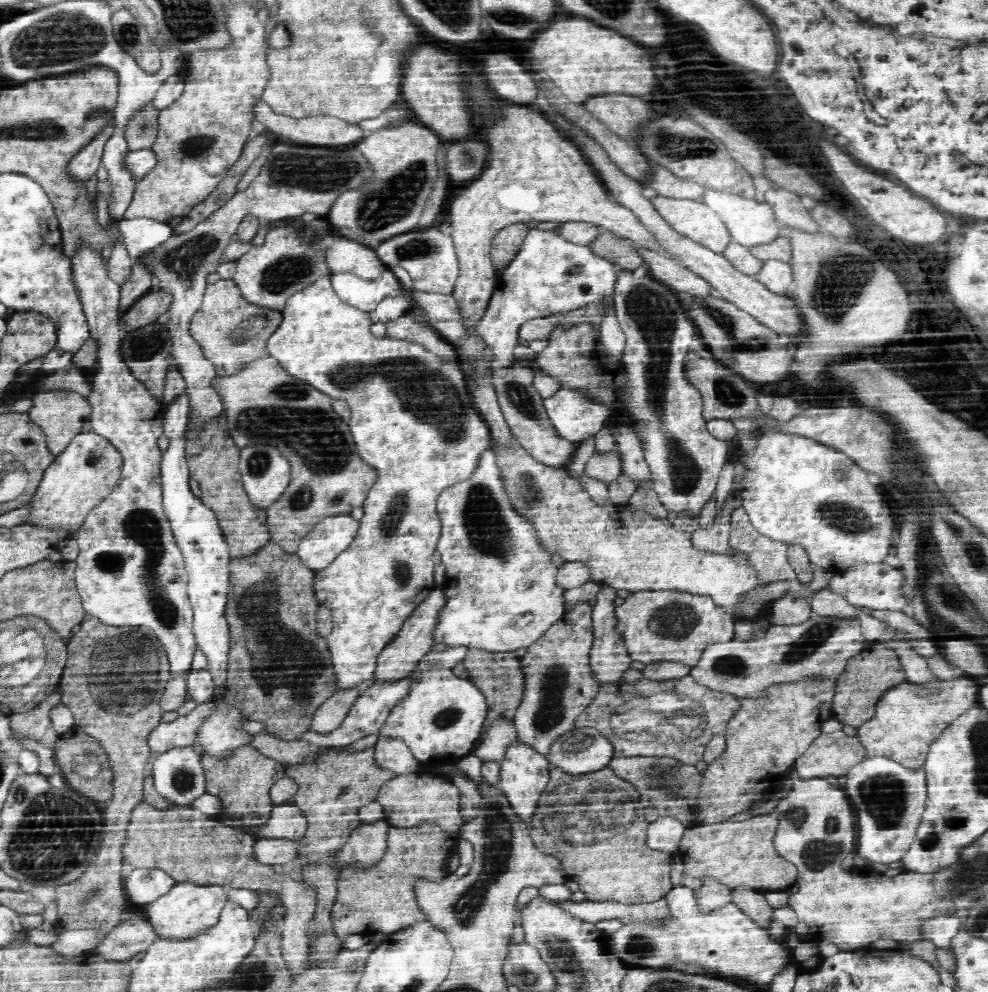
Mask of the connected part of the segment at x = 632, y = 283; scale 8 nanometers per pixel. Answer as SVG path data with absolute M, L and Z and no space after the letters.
M648 268L620 270L615 278L613 292L614 313L626 335L626 348L620 360L625 366L625 382L628 387L626 406L636 419L636 429L641 440L645 460L652 478L650 487L657 492L658 498L672 518L679 512L688 512L699 520L702 507L714 494L722 467L734 453L734 442L714 437L707 430L707 421L703 418L704 402L700 392L686 380L684 358L690 350L697 326L686 310L680 306L674 292L648 276Z

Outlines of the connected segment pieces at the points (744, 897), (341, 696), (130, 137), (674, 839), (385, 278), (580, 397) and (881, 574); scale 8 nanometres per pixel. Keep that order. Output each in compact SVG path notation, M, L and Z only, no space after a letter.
M739 887L732 890L731 898L732 903L735 903L752 922L761 926L763 930L770 928L775 909L766 901L763 892Z
M356 687L348 688L348 690L336 690L314 713L311 728L318 733L329 733L336 730L346 718L359 694Z
M150 103L139 110L125 126L125 137L129 151L151 148L158 134L160 110Z
M660 817L652 820L648 829L648 846L652 850L668 852L676 855L680 840L686 830L684 823L672 817Z
M389 267L374 279L366 279L350 271L334 272L331 283L344 302L367 313L372 312L384 298L402 294L402 286Z
M562 388L554 397L544 400L553 426L564 439L580 443L607 426L611 408L594 402L586 391Z
M886 563L879 564L862 564L852 566L846 573L830 574L828 580L828 589L836 592L836 594L844 595L846 600L857 607L870 607L878 610L900 611L908 616L913 616L914 607L910 603L910 599L902 596L902 584L904 584L904 576L900 572L900 568L894 568Z

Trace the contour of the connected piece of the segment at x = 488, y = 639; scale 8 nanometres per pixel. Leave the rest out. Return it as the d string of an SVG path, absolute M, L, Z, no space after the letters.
M486 450L479 458L476 470L469 477L446 487L439 494L437 511L442 524L442 534L438 540L437 551L441 556L442 563L447 568L445 582L442 584L445 588L446 605L442 608L441 614L438 614L433 644L444 644L446 647L467 646L490 652L514 652L518 648L527 647L536 642L554 622L558 622L558 617L564 613L565 598L562 597L564 596L564 589L558 586L556 582L557 566L552 562L549 552L539 544L538 533L534 530L534 525L528 523L525 518L521 518L511 506L509 496L505 492L505 486L502 485L499 471L498 465L496 465L496 455L492 450Z

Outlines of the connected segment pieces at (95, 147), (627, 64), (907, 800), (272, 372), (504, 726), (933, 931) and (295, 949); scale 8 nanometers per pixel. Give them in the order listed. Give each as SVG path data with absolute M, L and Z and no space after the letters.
M110 118L110 122L106 122L106 126L85 147L82 147L73 160L70 160L68 170L72 177L85 184L92 174L96 174L106 140L116 134L115 130L114 120Z
M586 18L562 20L548 30L542 30L534 40L532 56L548 78L562 90L562 94L574 104L580 104L592 96L614 92L640 96L652 92L656 86L654 62L644 48L610 28L592 24Z
M872 755L862 759L862 762L853 766L845 775L846 784L844 790L850 802L852 802L852 806L858 810L858 826L862 826L860 828L862 834L858 834L855 853L868 860L868 865L871 868L872 862L889 865L890 862L896 862L896 860L902 861L914 842L915 834L925 811L927 782L924 766L908 769L902 763L886 758L886 755Z
M270 356L249 362L238 374L218 376L212 380L212 384L222 398L231 437L240 450L244 450L250 438L270 438L270 442L278 442L278 446L286 450L286 459L291 465L291 479L283 494L266 510L269 541L278 543L286 553L294 553L304 535L323 518L350 513L352 508L363 506L378 473L357 454L349 425L334 412L334 399L306 381L290 375L278 359Z
M496 719L477 741L472 753L483 761L501 762L510 742L516 741L514 719Z
M959 914L931 916L921 924L922 937L932 941L941 950L952 950L952 938L958 934L961 923Z
M142 800L132 810L130 822L126 830L126 840L122 844L122 856L130 865L136 868L160 868L177 883L190 882L196 885L232 885L233 889L246 889L256 891L270 891L282 899L286 913L282 922L281 955L287 969L294 974L302 974L306 971L306 960L309 958L310 941L306 939L306 922L316 914L317 888L307 886L305 882L296 882L290 876L278 870L278 868L265 866L254 855L256 836L244 833L236 827L231 827L220 818L213 818L194 807L170 806L170 808L158 808Z

